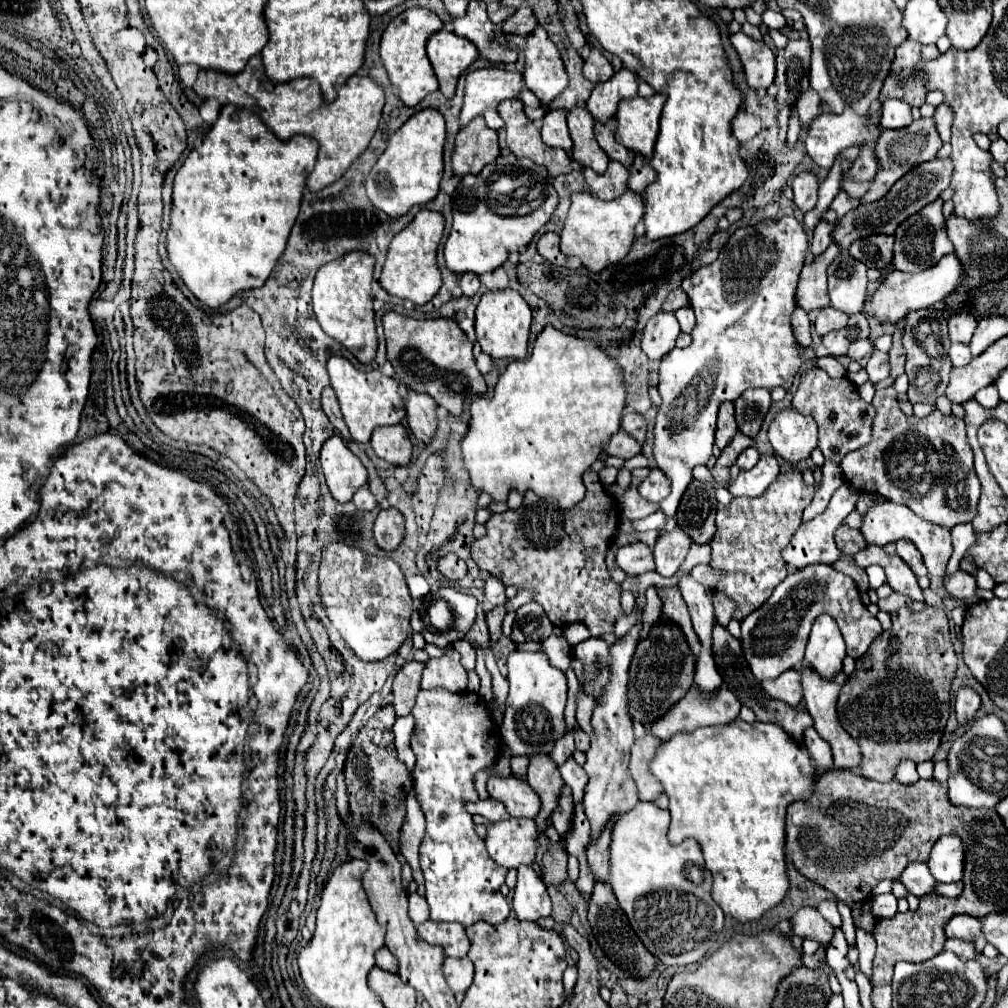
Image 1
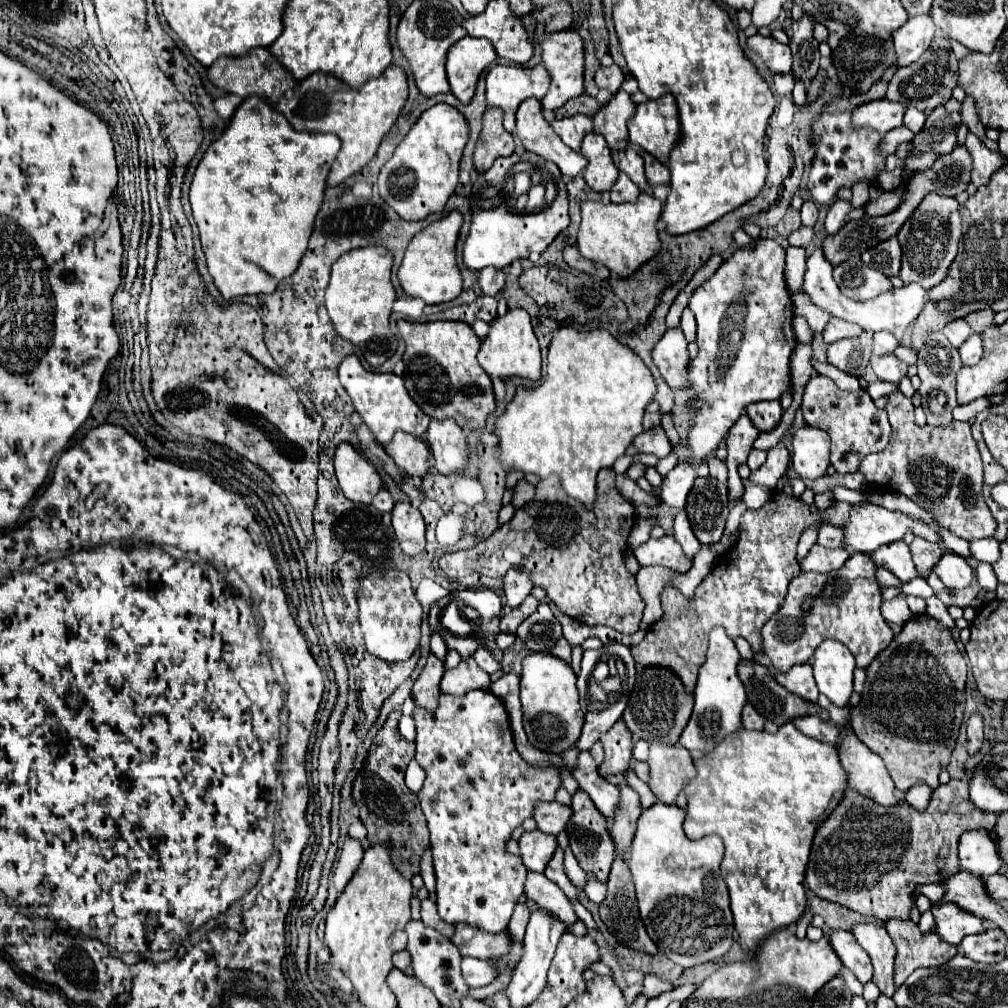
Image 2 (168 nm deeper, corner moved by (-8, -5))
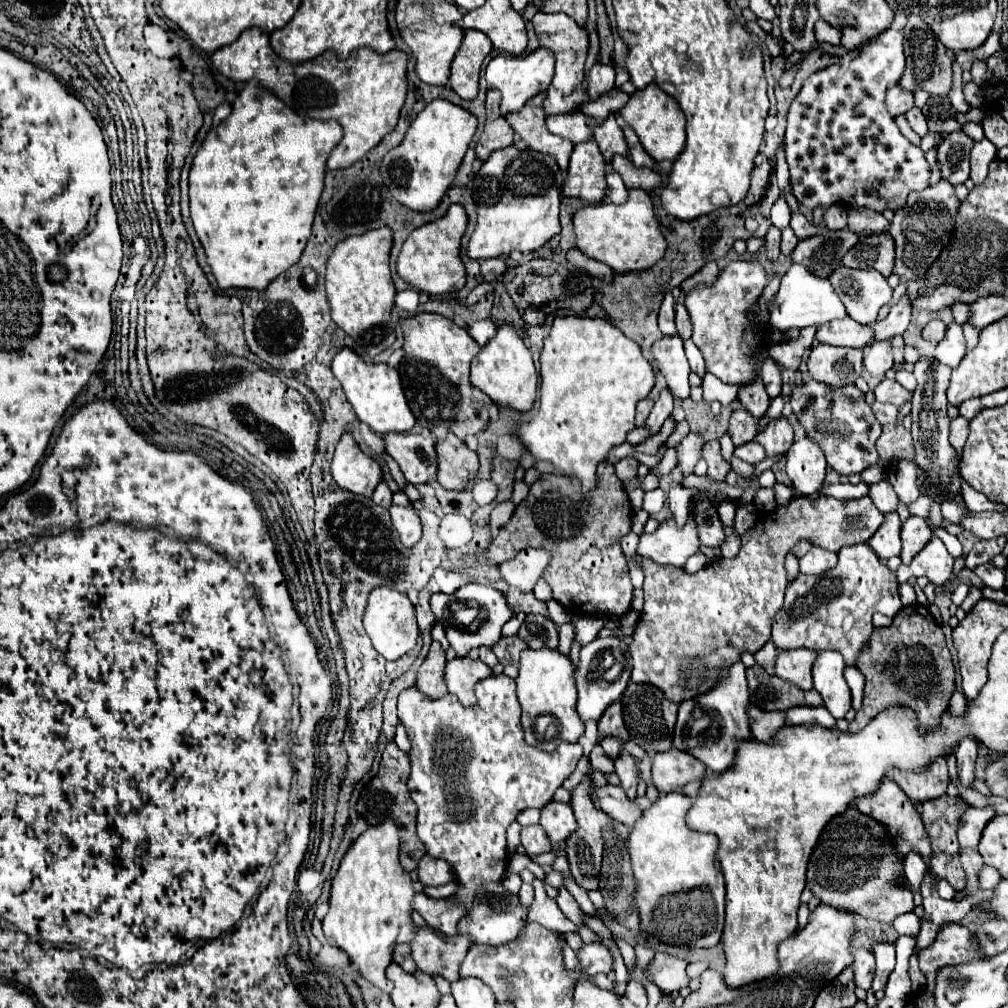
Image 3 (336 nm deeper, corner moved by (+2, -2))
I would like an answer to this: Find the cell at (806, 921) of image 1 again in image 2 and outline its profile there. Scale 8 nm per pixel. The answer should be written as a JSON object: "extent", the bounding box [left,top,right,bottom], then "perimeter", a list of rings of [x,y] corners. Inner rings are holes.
{"extent":[823,926,873,982],"perimeter":[[[823,926],[823,932],[827,934],[829,942],[833,944],[835,954],[839,956],[839,960],[861,980],[861,982],[869,982],[873,976],[873,966],[871,966],[871,958],[867,956],[867,952],[859,946],[859,942],[853,938],[851,932],[845,930],[837,930],[831,926]]]}

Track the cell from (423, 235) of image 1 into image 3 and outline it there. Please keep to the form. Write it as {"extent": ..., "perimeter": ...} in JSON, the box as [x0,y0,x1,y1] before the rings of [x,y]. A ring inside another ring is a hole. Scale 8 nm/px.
{"extent":[397,203,469,295],"perimeter":[[[455,203],[449,207],[449,211],[441,219],[431,221],[423,227],[417,227],[403,243],[403,249],[397,259],[397,273],[409,285],[431,295],[443,295],[443,293],[463,289],[467,281],[467,271],[461,261],[459,249],[461,249],[461,239],[467,229],[467,221],[469,219],[467,219],[465,207]]]}

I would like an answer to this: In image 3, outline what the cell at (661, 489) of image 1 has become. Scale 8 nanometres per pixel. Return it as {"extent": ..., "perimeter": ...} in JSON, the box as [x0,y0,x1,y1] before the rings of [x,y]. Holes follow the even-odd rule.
{"extent":[677,431,705,475],"perimeter":[[[691,431],[689,437],[685,437],[679,445],[677,445],[677,455],[679,455],[679,469],[683,471],[683,475],[689,475],[693,471],[693,467],[697,465],[697,461],[701,459],[701,449],[703,449],[705,441],[701,437],[699,431]]]}

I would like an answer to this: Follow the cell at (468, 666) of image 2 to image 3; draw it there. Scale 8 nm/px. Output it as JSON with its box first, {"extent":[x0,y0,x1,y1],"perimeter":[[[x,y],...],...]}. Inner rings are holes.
{"extent":[445,657,491,707],"perimeter":[[[469,657],[453,659],[445,667],[445,683],[449,687],[449,693],[457,695],[459,701],[467,707],[475,705],[475,683],[491,677],[491,667],[487,667],[483,661],[473,661]]]}

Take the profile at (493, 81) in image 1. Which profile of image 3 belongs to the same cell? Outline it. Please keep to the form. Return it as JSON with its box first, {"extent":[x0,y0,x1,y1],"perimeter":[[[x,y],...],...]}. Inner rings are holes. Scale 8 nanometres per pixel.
{"extent":[485,47,555,115],"perimeter":[[[539,47],[533,53],[519,55],[519,57],[507,57],[507,55],[493,57],[485,69],[485,77],[487,77],[489,87],[499,89],[503,95],[503,99],[501,99],[501,113],[503,115],[523,109],[527,99],[533,99],[535,95],[547,91],[553,75],[555,75],[555,55],[547,47]]]}

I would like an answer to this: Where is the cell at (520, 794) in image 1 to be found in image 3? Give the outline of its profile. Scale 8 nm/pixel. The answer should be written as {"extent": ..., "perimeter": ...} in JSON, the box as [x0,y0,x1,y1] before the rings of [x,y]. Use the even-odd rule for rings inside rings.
{"extent":[541,801,577,843],"perimeter":[[[551,801],[541,809],[541,825],[553,843],[567,841],[577,827],[577,819],[569,803]]]}

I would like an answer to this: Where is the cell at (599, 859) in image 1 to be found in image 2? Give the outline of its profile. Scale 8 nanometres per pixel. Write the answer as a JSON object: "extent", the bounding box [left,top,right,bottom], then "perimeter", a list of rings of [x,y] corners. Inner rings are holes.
{"extent":[609,784,641,858],"perimeter":[[[623,784],[621,800],[615,808],[615,816],[609,826],[609,836],[613,838],[613,844],[617,846],[617,856],[621,856],[621,858],[625,858],[625,848],[629,848],[629,844],[633,840],[639,814],[641,814],[639,794]]]}

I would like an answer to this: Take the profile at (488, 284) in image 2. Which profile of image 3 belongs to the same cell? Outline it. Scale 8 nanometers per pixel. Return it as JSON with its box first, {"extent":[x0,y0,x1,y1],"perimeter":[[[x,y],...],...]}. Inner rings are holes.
{"extent":[481,259,507,281],"perimeter":[[[483,259],[481,261],[481,275],[485,281],[497,281],[505,273],[507,265],[503,259]]]}

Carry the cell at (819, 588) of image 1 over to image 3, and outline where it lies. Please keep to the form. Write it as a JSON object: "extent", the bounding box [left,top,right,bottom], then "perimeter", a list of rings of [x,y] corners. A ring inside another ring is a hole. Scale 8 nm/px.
{"extent":[773,543,902,665],"perimeter":[[[867,543],[843,547],[839,551],[839,563],[833,569],[821,575],[799,575],[787,585],[785,603],[773,619],[773,643],[779,651],[797,647],[813,651],[835,649],[845,657],[847,665],[855,665],[861,647],[873,633],[873,613],[879,611],[893,618],[902,608],[895,571]]]}

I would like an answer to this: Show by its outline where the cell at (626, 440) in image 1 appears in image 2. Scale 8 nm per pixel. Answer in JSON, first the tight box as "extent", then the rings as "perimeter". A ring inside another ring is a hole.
{"extent":[633,426,671,458],"perimeter":[[[657,426],[653,430],[647,430],[647,432],[641,432],[633,440],[633,446],[639,454],[653,454],[657,458],[665,458],[671,452],[671,444],[669,444],[661,426]]]}

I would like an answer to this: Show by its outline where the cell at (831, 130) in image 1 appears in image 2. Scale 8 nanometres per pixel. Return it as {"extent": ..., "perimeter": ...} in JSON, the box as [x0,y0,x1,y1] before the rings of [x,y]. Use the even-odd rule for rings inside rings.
{"extent":[851,98,905,136],"perimeter":[[[885,98],[871,100],[853,110],[851,122],[857,128],[869,126],[871,130],[877,130],[881,136],[885,136],[889,130],[899,128],[903,124],[903,112],[905,106],[899,102],[887,102]]]}

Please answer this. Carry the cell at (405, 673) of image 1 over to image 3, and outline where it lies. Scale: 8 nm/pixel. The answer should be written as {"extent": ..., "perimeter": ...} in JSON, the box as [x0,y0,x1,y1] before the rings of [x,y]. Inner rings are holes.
{"extent":[415,641,449,699],"perimeter":[[[433,641],[431,649],[429,649],[429,655],[419,669],[415,687],[421,689],[431,699],[439,699],[439,697],[447,695],[449,691],[447,691],[447,685],[443,683],[443,667],[445,665],[447,665],[445,651],[441,649],[439,641]]]}

